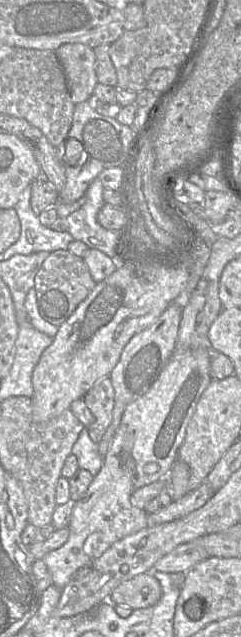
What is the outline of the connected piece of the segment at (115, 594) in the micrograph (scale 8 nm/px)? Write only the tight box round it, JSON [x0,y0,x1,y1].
[108,573,161,609]

